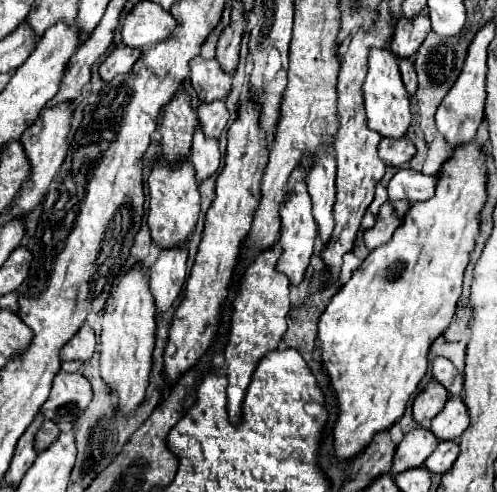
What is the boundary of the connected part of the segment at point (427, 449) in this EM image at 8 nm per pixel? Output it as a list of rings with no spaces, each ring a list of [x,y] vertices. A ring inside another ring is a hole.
[[[416,427],[416,429],[408,431],[396,449],[392,475],[400,473],[402,469],[422,465],[426,461],[426,457],[438,447],[438,443],[440,443],[438,437],[426,427]]]

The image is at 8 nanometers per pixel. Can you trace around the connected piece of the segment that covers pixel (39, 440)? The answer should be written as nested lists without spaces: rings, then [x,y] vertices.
[[[46,419],[46,421],[42,423],[42,427],[40,427],[40,431],[36,433],[36,449],[38,449],[38,451],[46,449],[46,445],[52,445],[52,443],[58,439],[58,435],[60,435],[58,425],[56,425],[54,421]]]

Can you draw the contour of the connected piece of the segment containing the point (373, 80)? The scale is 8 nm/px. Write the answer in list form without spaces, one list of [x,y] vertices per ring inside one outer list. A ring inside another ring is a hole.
[[[376,47],[370,49],[368,75],[366,75],[362,91],[364,91],[368,127],[372,131],[378,131],[382,137],[402,139],[410,127],[410,121],[412,121],[410,95],[404,87],[400,73],[398,73],[398,57],[390,49],[376,49]]]

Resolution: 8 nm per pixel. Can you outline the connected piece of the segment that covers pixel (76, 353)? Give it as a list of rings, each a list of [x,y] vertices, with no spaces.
[[[84,323],[80,331],[62,347],[60,359],[62,361],[88,361],[94,355],[94,329]]]

